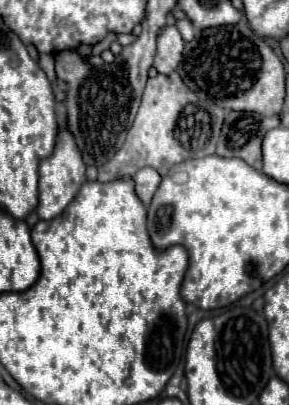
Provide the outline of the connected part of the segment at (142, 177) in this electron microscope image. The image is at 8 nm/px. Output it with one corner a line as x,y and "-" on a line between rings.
150,166
140,168
140,170
136,172
136,176
134,176
136,194
138,194
138,198
144,202
144,206
150,204
156,188
158,188
158,184
160,184
160,180
162,180
160,174
158,174
154,168
150,168

